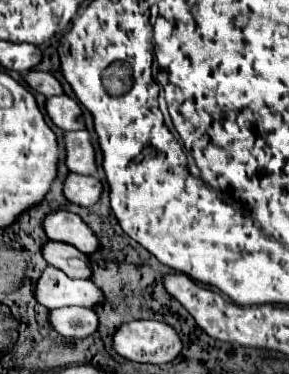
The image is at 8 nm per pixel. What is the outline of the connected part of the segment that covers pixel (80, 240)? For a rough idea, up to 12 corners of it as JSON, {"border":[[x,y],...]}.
{"border":[[45,214],[41,228],[49,240],[71,244],[85,254],[99,240],[77,214]]}

